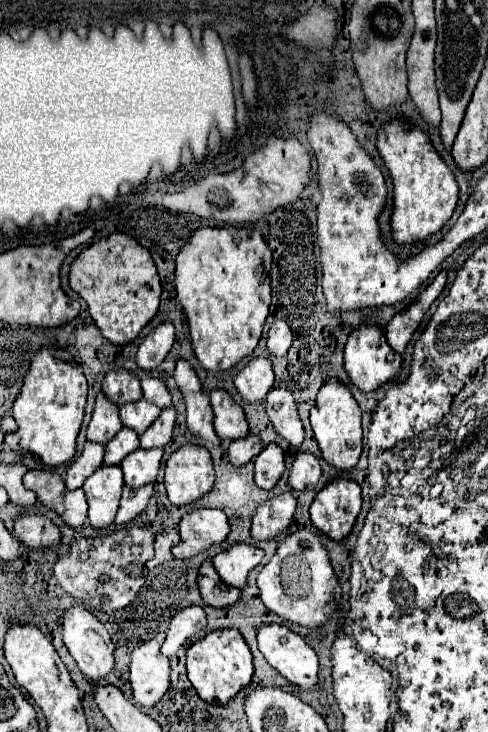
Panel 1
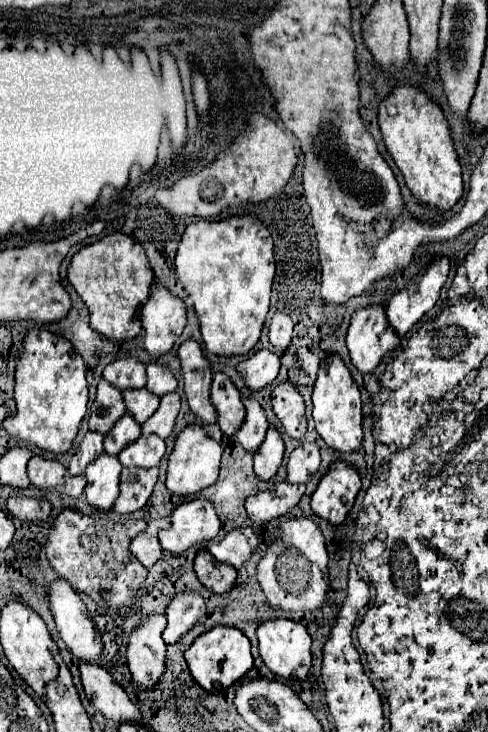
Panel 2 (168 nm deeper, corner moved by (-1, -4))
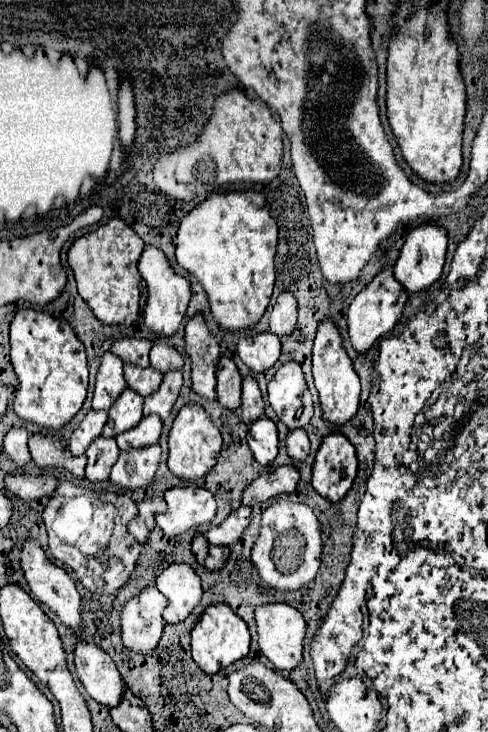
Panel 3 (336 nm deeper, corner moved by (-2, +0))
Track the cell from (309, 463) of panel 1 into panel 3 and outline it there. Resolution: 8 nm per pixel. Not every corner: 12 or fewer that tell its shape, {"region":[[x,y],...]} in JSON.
{"region":[[303,428],[287,434],[287,452],[295,462],[305,462],[311,452]]}

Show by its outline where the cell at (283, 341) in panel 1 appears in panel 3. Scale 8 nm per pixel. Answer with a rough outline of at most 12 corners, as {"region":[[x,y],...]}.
{"region":[[283,292],[271,308],[269,328],[287,336],[297,324],[297,302]]}

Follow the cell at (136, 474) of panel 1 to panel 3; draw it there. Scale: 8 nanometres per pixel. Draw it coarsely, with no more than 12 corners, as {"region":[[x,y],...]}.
{"region":[[145,416],[115,440],[123,452],[153,446],[161,420]]}

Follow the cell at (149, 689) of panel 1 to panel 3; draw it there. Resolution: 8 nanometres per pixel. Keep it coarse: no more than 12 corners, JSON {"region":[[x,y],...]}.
{"region":[[147,588],[121,610],[123,644],[149,656],[163,636],[165,596]]}

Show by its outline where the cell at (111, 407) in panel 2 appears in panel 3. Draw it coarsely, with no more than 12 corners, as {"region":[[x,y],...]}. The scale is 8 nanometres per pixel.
{"region":[[107,352],[93,410],[109,410],[125,388],[123,362]]}

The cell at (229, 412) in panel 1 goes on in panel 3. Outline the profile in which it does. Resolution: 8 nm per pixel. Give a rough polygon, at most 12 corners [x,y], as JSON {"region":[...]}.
{"region":[[227,356],[217,364],[217,400],[241,406],[241,374]]}

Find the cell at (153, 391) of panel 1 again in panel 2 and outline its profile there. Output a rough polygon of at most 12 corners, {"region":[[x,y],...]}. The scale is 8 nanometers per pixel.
{"region":[[146,366],[146,388],[158,396],[174,392],[178,380],[168,366]]}

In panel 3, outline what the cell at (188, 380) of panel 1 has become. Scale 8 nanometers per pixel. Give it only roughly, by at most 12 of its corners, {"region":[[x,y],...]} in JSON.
{"region":[[203,316],[185,326],[193,392],[215,400],[219,342]]}

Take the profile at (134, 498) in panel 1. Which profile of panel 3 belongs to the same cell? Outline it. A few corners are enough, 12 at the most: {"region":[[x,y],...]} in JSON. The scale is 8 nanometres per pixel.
{"region":[[161,446],[121,452],[111,470],[117,488],[145,488]]}

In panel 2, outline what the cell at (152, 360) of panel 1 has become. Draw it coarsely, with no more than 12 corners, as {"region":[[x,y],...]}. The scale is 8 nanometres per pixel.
{"region":[[154,282],[140,310],[144,348],[166,354],[186,326],[186,304]]}

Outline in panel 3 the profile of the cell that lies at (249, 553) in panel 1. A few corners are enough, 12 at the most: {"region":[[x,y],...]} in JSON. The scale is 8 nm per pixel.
{"region":[[241,506],[207,532],[209,544],[233,546],[251,520]]}

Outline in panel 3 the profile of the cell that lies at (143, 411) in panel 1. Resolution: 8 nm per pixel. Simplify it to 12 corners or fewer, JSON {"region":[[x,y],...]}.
{"region":[[125,364],[125,382],[141,396],[161,386],[161,372]]}

